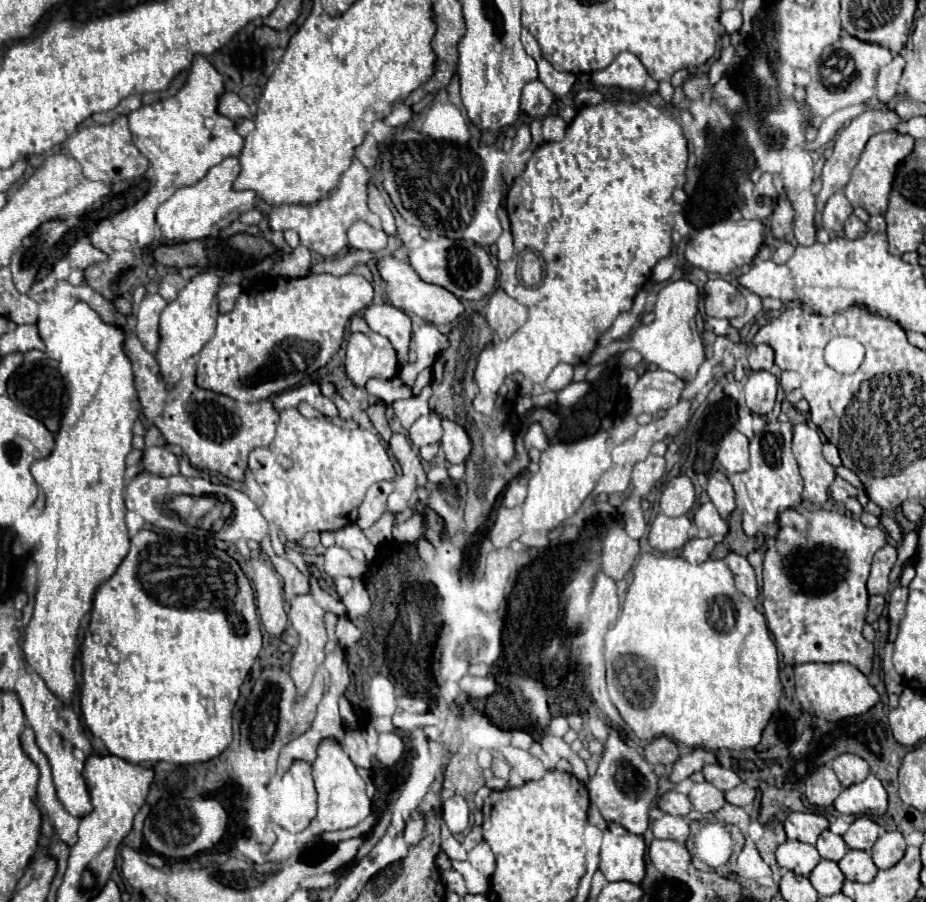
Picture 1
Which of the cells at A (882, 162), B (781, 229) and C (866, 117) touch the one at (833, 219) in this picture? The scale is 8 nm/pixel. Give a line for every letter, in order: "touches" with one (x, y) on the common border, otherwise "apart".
A: touches (847, 200)
B: apart
C: touches (828, 199)

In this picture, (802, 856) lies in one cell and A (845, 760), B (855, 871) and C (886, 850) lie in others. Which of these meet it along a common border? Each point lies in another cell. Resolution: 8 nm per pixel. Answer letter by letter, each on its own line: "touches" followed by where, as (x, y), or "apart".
A: apart
B: apart
C: apart

